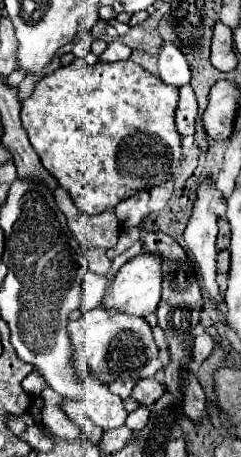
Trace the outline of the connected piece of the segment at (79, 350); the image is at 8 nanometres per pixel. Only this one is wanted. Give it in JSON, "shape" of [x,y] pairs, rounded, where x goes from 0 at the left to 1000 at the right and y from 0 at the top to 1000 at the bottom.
{"shape":[[[427,670],[353,683],[328,700],[286,705],[278,713],[303,761],[311,761],[311,796],[328,818],[353,818],[361,805],[419,827],[419,836],[461,836],[485,827],[577,832],[627,827],[643,814],[676,805],[651,783],[651,757],[635,748],[627,713],[593,696],[560,696],[510,683],[452,683]]]}

